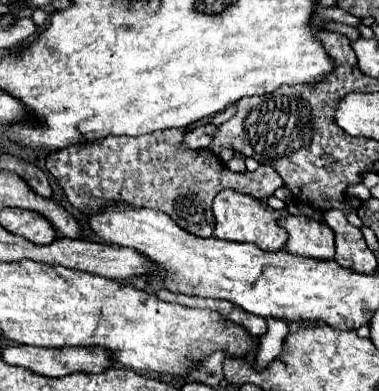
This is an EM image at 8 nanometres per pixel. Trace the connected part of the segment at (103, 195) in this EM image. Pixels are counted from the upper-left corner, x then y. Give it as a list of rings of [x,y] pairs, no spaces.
[[[164,129],[164,131],[154,131],[150,135],[140,135],[140,137],[106,137],[96,143],[78,143],[70,145],[66,149],[54,151],[46,159],[46,169],[54,175],[54,179],[60,183],[64,189],[68,201],[82,213],[86,211],[98,211],[104,205],[112,203],[130,203],[134,207],[152,207],[168,213],[182,229],[186,229],[192,235],[198,237],[212,237],[214,231],[214,215],[212,215],[212,199],[222,191],[222,189],[234,189],[240,193],[246,193],[250,197],[256,197],[260,201],[266,201],[278,187],[282,187],[282,177],[270,167],[270,165],[260,165],[254,173],[232,173],[226,169],[226,165],[216,157],[210,155],[206,149],[190,151],[184,149],[182,137],[188,129]]]

